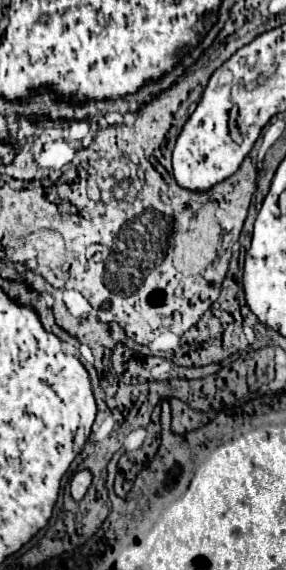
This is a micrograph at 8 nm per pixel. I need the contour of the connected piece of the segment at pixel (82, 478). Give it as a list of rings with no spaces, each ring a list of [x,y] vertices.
[[[78,471],[74,475],[74,479],[72,479],[70,485],[72,485],[72,497],[74,497],[74,501],[80,501],[84,497],[88,485],[90,485],[90,473],[88,471]]]

